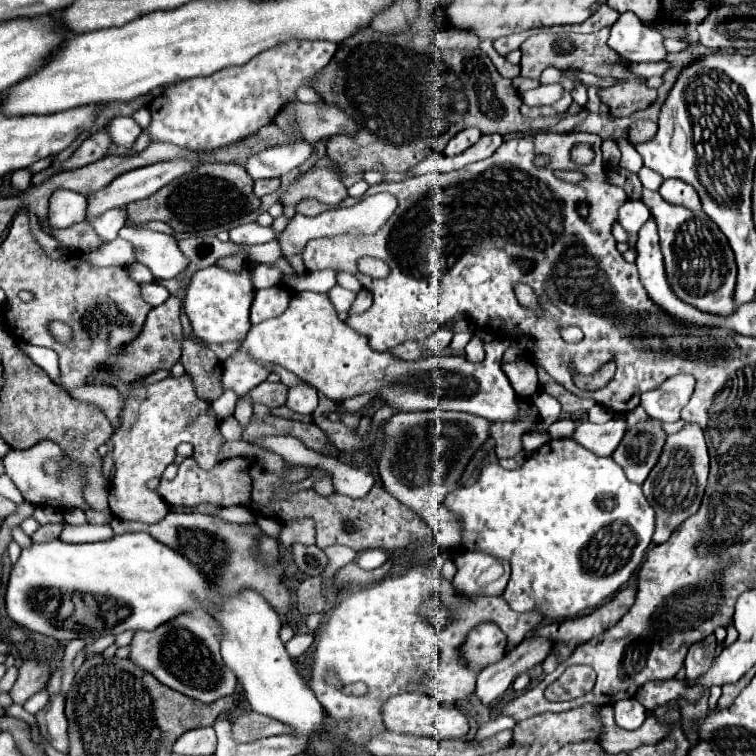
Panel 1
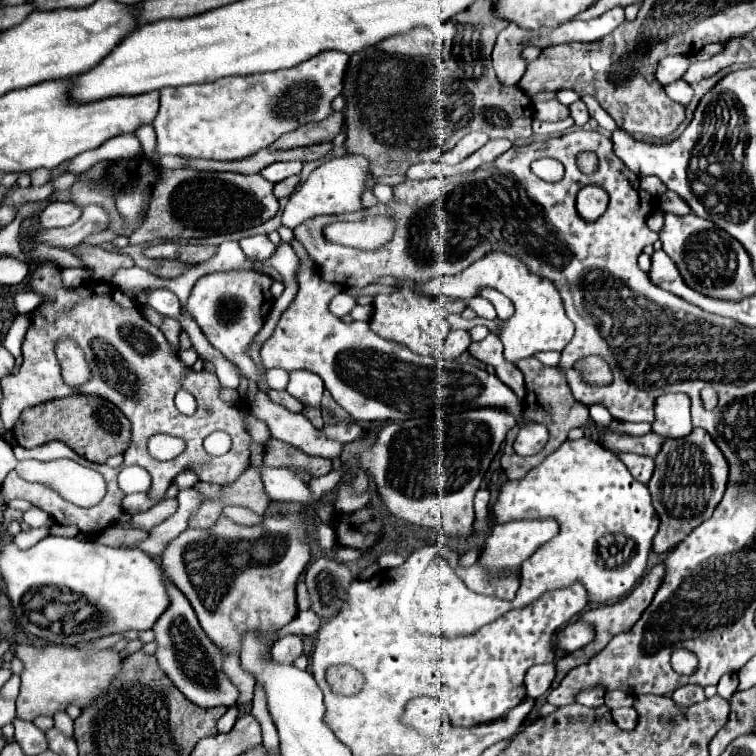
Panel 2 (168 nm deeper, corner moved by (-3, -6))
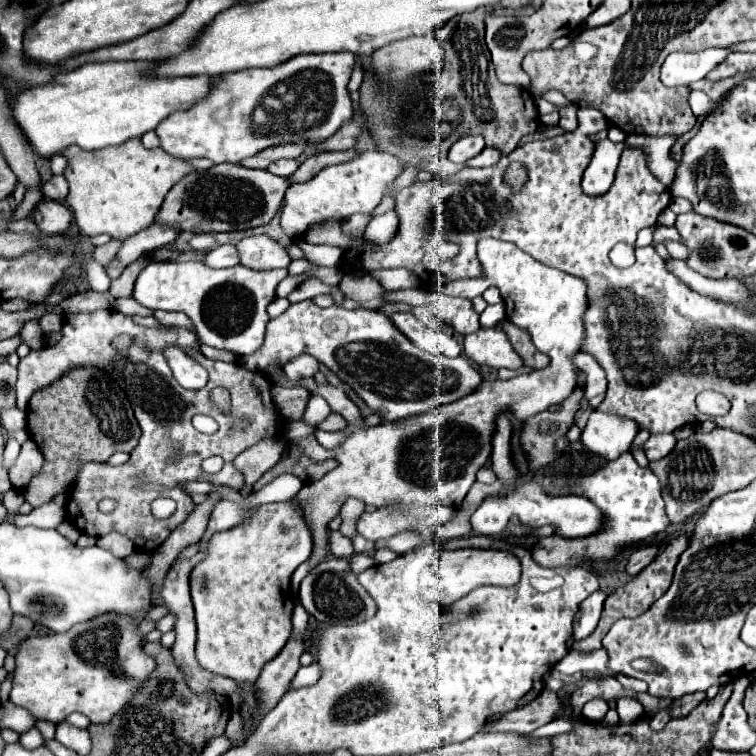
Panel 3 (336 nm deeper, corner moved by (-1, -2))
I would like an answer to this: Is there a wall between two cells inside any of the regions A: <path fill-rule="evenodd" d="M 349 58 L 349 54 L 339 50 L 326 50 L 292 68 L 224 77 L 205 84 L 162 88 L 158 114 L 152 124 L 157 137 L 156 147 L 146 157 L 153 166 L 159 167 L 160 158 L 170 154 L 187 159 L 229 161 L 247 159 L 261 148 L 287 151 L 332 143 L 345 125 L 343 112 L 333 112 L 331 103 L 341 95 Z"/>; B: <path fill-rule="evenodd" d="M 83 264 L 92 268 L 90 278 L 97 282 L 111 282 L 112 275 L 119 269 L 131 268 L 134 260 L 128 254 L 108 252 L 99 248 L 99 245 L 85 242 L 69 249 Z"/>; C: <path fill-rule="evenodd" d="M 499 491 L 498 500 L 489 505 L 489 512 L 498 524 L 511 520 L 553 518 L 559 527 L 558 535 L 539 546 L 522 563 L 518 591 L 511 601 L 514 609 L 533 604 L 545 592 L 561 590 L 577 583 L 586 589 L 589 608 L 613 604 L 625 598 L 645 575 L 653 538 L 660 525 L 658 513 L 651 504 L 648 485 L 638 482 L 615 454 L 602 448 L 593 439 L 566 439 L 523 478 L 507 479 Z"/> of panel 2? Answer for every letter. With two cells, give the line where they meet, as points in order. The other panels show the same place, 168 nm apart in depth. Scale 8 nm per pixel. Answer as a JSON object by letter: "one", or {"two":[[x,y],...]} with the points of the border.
{"A":{"two":[[333,113],[320,121],[304,123],[291,131],[287,131],[280,135],[271,146]]},"B":"one","C":"one"}

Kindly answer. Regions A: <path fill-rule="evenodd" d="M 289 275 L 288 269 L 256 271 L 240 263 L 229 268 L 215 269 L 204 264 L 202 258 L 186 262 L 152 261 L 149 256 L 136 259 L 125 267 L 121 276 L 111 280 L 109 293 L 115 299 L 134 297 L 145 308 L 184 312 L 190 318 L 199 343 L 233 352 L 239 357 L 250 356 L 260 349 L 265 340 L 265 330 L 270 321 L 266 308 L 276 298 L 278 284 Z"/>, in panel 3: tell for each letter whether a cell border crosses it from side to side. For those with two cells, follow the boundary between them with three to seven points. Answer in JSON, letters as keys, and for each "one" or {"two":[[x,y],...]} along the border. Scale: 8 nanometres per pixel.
{"A":{"two":[[151,261],[139,272],[134,282],[133,296]]}}

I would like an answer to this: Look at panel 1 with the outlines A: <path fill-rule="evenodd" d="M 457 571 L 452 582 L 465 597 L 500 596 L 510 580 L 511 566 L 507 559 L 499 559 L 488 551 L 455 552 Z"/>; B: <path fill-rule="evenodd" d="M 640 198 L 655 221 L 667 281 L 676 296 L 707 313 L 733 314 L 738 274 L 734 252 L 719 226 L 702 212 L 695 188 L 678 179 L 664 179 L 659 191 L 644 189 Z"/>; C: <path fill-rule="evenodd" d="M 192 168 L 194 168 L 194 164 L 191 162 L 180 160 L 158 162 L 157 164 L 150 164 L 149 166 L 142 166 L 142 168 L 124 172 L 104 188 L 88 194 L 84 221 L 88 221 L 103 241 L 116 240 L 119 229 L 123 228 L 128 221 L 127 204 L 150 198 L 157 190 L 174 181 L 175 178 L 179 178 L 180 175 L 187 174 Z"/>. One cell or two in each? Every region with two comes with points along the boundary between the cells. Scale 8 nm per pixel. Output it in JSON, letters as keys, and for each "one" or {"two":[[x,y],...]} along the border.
{"A":"one","B":{"two":[[659,191],[658,193],[668,203],[701,211]]},"C":{"two":[[125,206],[112,207],[88,221]]}}

